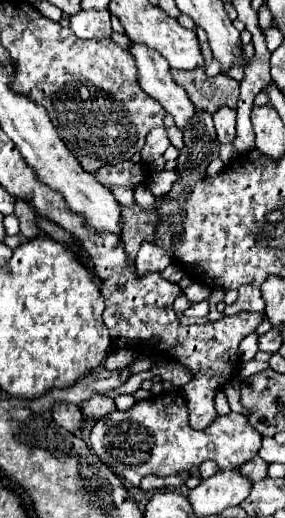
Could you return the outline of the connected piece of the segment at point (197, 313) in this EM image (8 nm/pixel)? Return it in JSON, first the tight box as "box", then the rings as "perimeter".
{"box":[183,300,209,318],"perimeter":[[[209,300],[191,304],[183,314],[185,314],[185,316],[195,316],[195,318],[207,318],[207,314],[209,314]]]}

